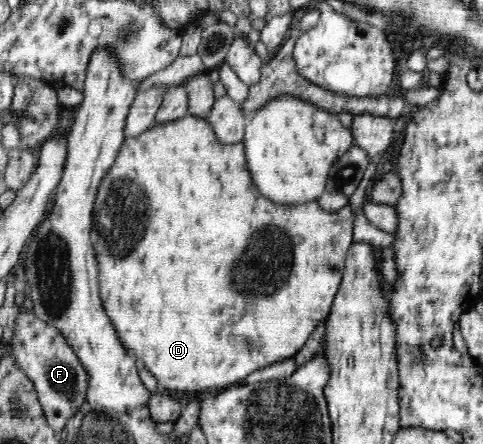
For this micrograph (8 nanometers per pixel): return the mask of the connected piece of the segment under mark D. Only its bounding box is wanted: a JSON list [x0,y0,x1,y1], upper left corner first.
[91,114,355,392]

